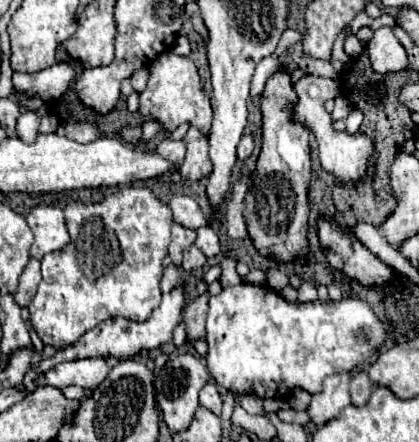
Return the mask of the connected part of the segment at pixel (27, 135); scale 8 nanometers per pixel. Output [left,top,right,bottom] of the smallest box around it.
[17,112,39,144]

